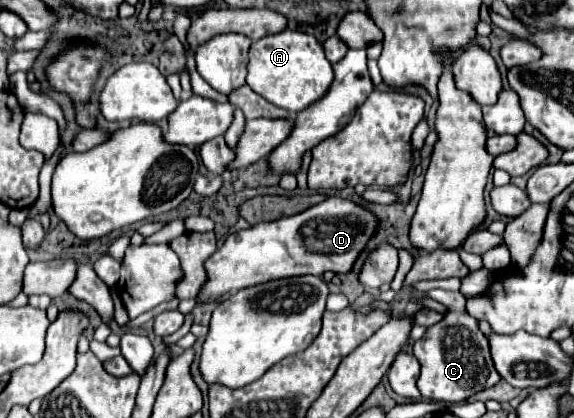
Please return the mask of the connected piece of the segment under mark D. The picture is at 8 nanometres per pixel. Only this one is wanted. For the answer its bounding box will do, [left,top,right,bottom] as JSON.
[197,197,379,303]

